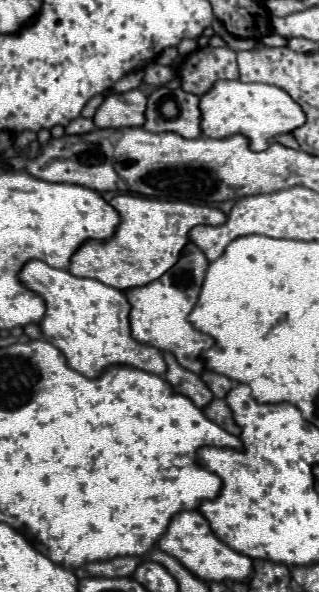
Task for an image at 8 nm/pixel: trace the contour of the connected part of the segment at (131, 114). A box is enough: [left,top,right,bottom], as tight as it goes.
[93,88,147,128]

